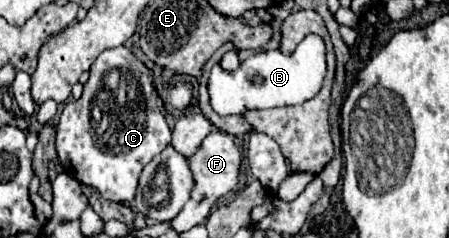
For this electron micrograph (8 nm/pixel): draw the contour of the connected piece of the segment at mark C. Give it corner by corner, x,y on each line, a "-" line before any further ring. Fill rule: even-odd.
124,46
104,50
90,68
90,80
84,84
84,94
76,102
68,102
58,122
56,134
56,152
68,176
76,178
82,184
96,188
106,200
112,202
130,202
136,196
138,176
146,162
150,162
162,148
170,142
170,128
164,120
160,108
156,108
158,94
154,90
152,72
-
118,70
112,78
110,72

